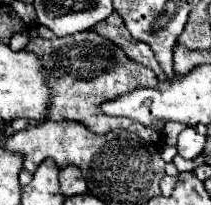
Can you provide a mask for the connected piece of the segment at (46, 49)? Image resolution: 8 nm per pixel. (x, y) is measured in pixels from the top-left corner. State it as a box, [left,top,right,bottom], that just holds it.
[25,27,165,143]

